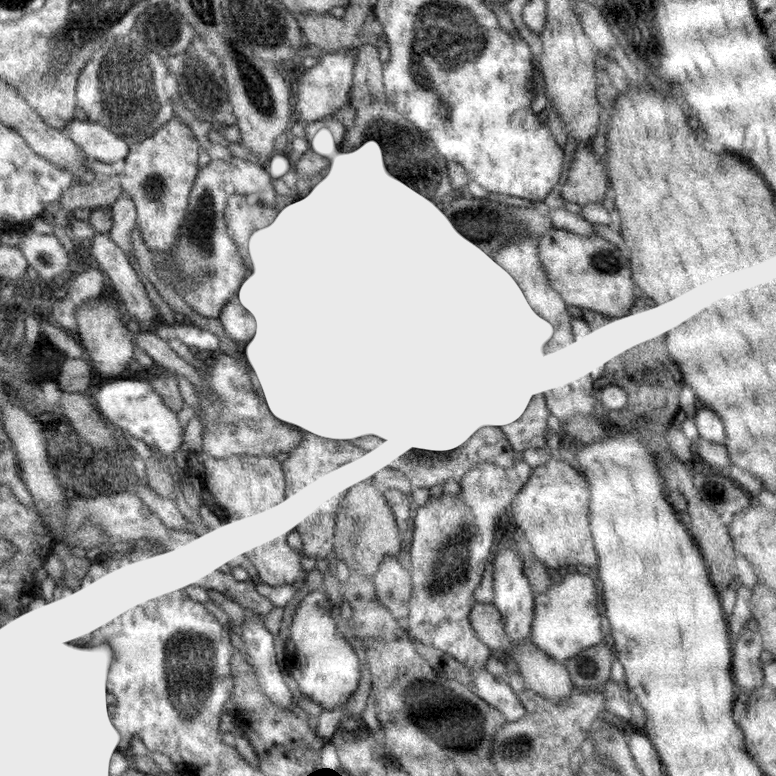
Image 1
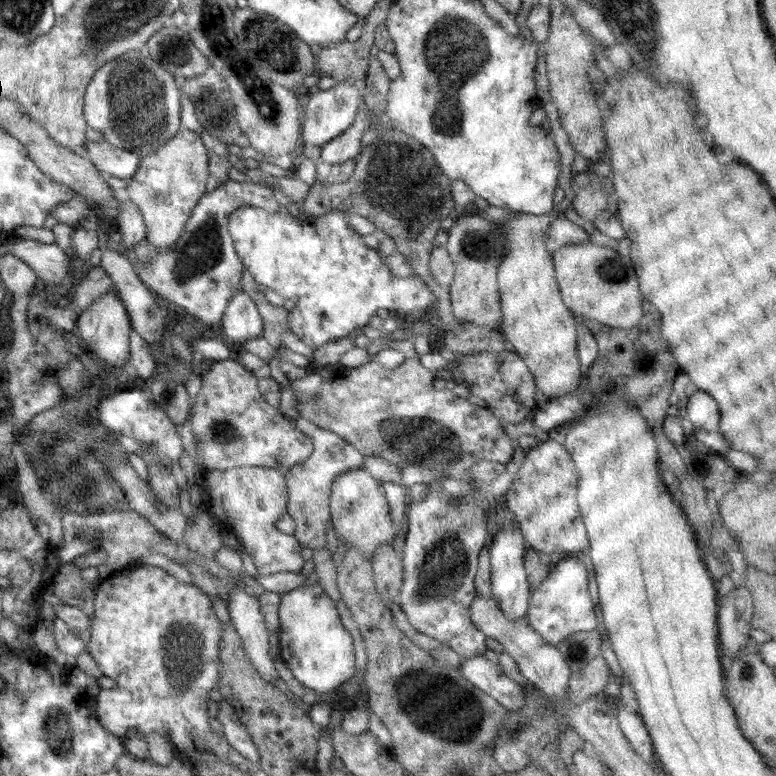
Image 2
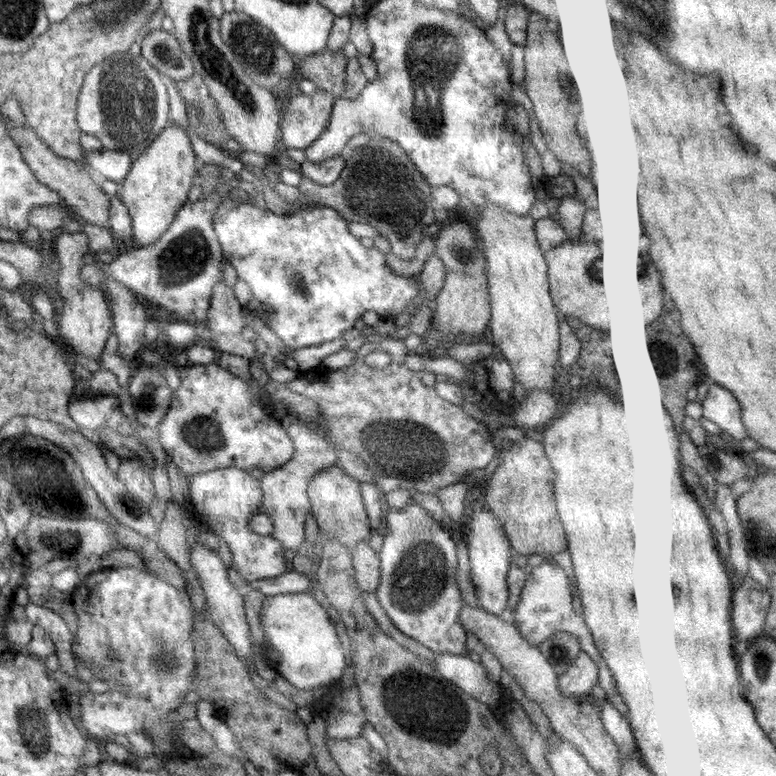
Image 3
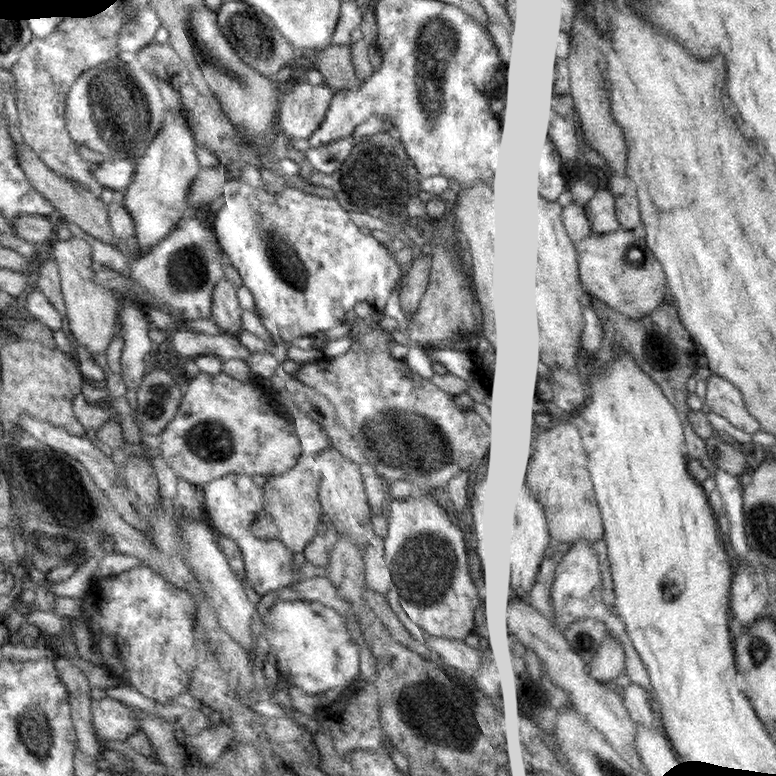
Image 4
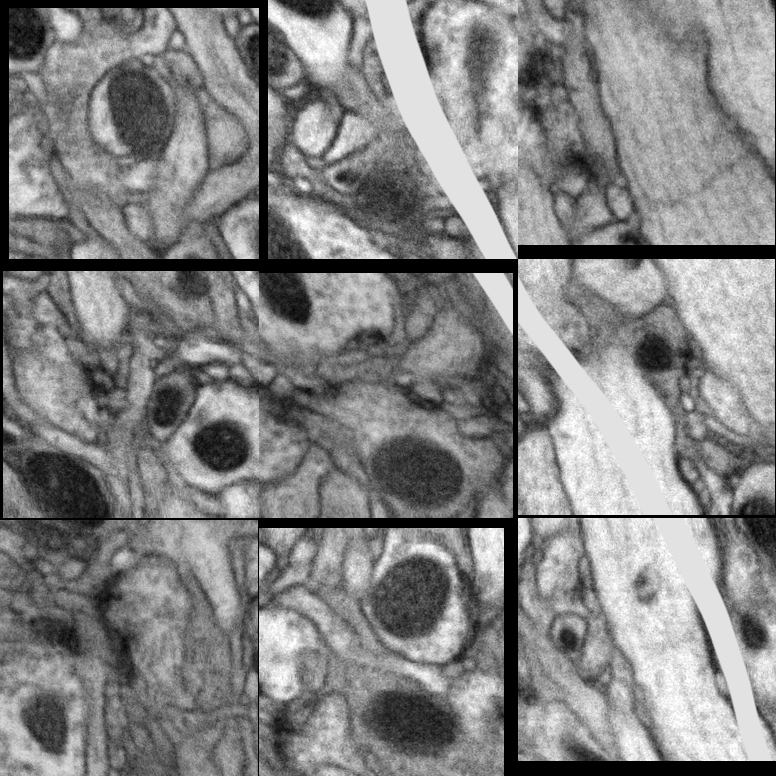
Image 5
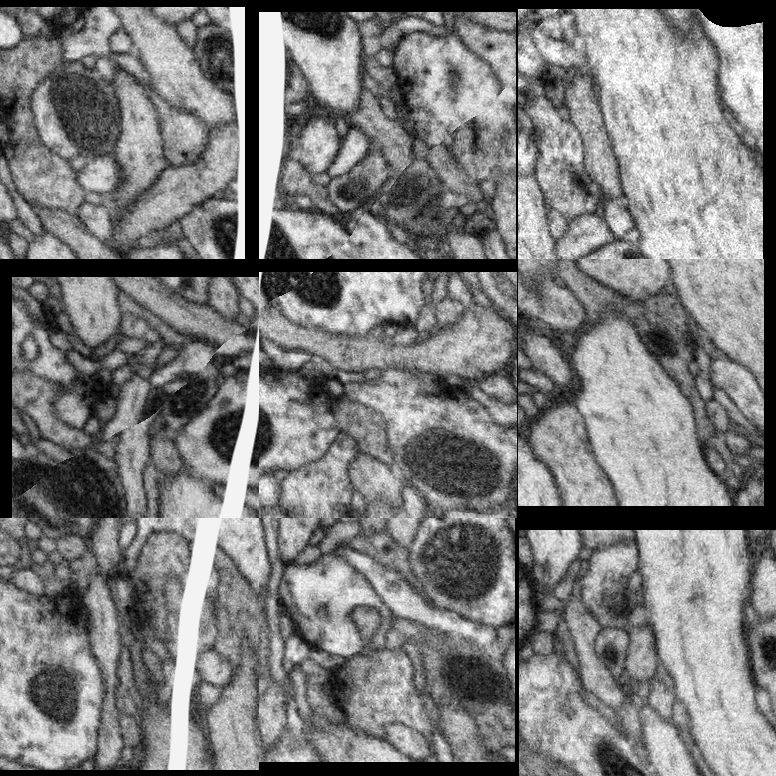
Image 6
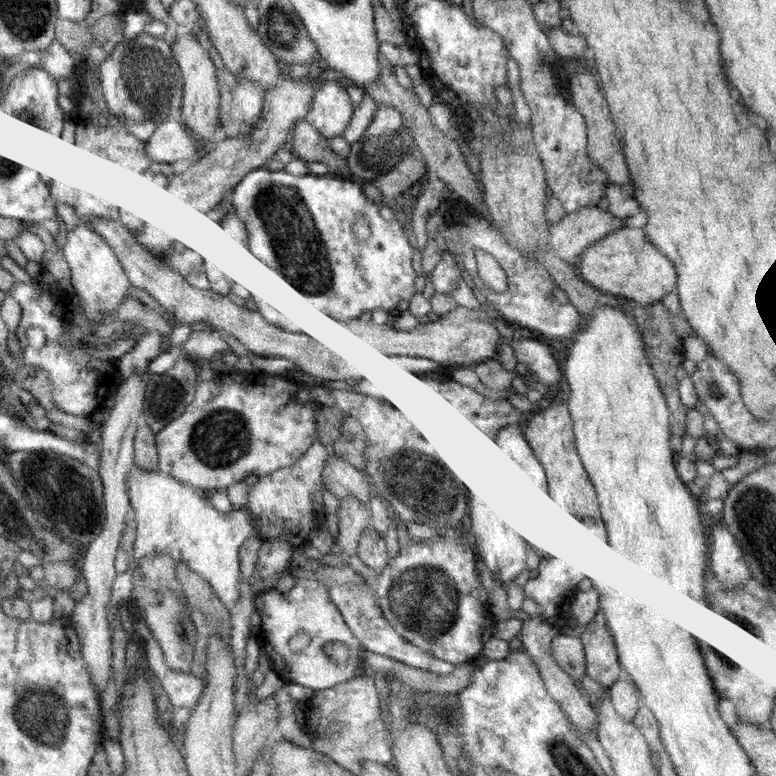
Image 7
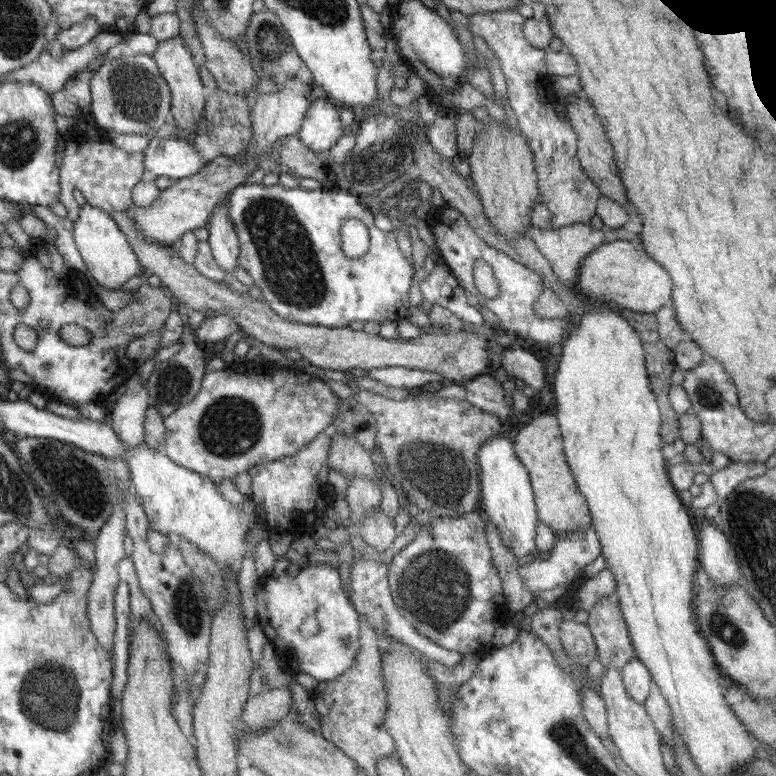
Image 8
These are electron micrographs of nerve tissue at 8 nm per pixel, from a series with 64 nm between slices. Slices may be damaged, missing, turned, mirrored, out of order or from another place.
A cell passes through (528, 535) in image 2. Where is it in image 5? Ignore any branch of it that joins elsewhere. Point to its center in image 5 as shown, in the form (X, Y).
(531, 468)

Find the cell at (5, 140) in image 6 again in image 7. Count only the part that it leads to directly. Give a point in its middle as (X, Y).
(104, 149)

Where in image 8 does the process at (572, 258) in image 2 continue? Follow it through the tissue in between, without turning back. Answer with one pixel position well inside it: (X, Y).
(623, 274)

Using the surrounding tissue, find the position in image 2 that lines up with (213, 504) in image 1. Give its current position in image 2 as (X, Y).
(220, 518)

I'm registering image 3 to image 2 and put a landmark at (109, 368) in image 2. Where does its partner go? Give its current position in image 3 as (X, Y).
(86, 371)

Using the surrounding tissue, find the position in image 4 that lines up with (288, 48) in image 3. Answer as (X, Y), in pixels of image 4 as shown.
(291, 35)

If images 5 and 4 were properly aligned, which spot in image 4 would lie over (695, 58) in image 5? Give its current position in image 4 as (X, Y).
(716, 64)

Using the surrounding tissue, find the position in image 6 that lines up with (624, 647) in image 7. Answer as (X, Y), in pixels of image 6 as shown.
(667, 639)

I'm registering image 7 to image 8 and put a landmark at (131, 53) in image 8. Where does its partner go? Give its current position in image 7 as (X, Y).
(142, 37)

